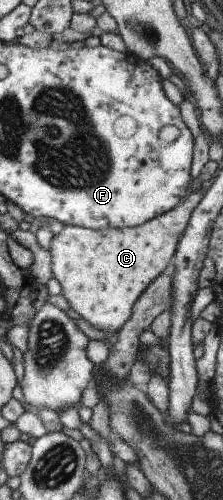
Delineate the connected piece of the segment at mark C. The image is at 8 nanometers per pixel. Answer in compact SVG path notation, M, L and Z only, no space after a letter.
M189 191L187 196L170 211L138 225L138 227L122 227L122 229L88 229L64 225L56 235L52 235L49 254L52 277L59 283L61 295L69 307L80 319L88 322L93 328L113 335L118 333L132 313L142 291L170 266L172 255L176 251L181 235L185 231L192 211L198 206L202 195L196 191Z

